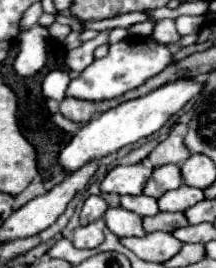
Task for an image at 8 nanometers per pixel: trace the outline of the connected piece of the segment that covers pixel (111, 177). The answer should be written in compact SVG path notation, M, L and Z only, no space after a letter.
M143 162L131 166L115 166L107 172L101 182L101 192L115 192L115 194L141 194L145 180L151 176L151 168Z

